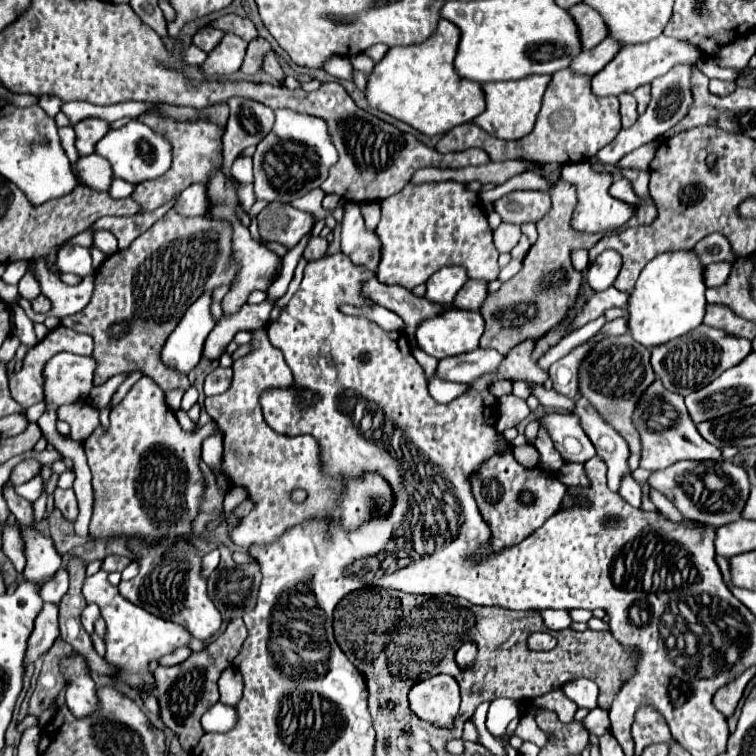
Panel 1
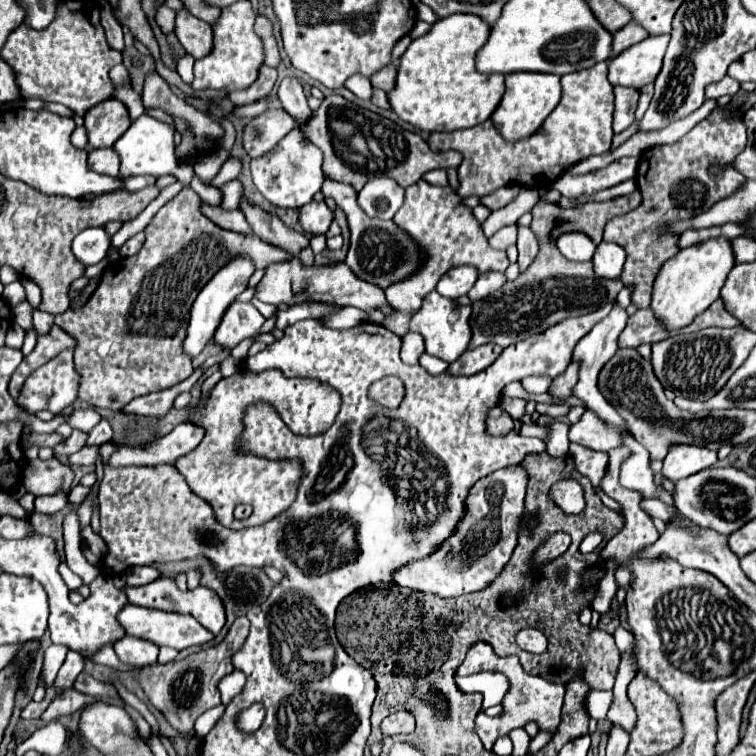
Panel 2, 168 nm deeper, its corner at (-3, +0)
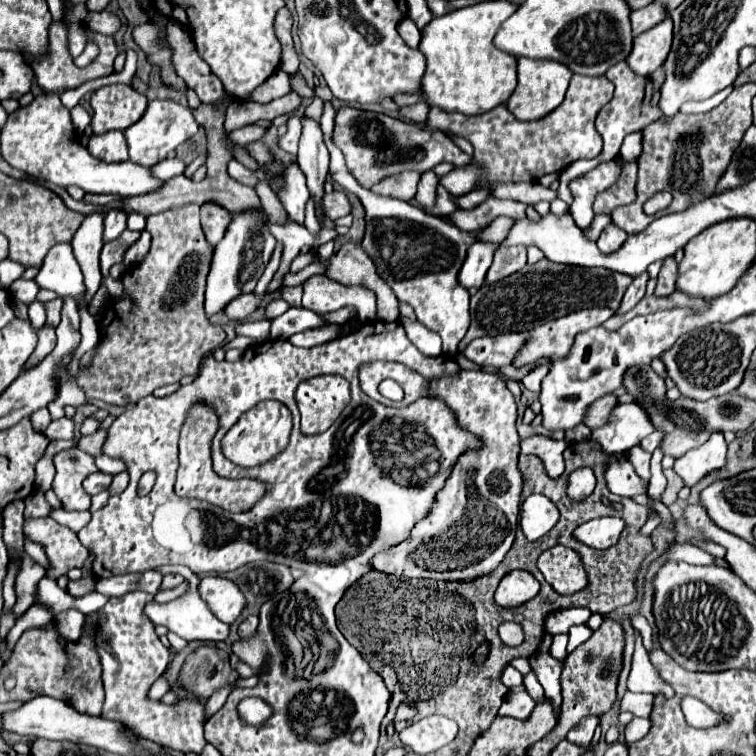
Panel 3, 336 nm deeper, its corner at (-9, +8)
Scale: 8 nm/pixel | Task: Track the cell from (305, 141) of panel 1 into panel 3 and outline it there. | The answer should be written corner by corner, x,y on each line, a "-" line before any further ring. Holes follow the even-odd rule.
293,164
283,172
283,178
285,178
285,188
279,194
281,204
287,210
291,222
305,226
305,204
309,200
305,176
303,172
299,172
299,166

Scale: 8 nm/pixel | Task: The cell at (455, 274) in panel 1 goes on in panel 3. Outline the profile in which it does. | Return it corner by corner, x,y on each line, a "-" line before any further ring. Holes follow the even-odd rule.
475,242
467,250
465,264
459,272
459,284
463,288
479,288
485,282
485,274
491,266
497,244
491,242

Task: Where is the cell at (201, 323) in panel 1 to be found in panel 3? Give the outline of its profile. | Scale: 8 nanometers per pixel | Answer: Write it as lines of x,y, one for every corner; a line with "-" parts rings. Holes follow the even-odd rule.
243,210
231,212
231,222
223,240
215,246
211,270
207,276
207,292
205,292
205,312
213,316
225,308
235,296
245,294
247,290
253,292
257,280
265,272
271,254
275,250
275,238
267,228
267,216
263,210

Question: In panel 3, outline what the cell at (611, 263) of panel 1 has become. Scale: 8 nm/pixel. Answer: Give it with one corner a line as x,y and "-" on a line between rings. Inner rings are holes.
609,224
599,240
597,240
597,246
601,252
615,252
615,248
619,248
619,244
623,244
623,240
627,240
627,232
623,232
619,226
615,224

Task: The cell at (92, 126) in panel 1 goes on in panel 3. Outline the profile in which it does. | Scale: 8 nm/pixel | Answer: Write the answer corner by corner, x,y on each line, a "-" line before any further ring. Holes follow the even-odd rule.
111,84
93,92
91,108
93,134
105,134
133,126
143,116
147,98
127,84

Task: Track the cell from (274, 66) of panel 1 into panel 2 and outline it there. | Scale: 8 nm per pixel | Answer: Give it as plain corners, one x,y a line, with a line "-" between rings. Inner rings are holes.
283,78
283,82
279,84
279,100
293,118
305,120
305,116
309,116
311,108
307,106
305,92
297,78

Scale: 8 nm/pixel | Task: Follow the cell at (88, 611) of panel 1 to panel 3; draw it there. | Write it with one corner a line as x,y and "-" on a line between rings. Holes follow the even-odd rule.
127,592
119,598
109,598
109,604
103,608
105,622
97,630
97,648
101,656
102,680
105,691
103,718
121,722
131,728
137,736
147,738
167,750
179,750
183,754
195,752
201,754
207,740
203,736
203,724
207,720
205,702
197,698
185,698
177,704
163,704
161,700
149,700
147,692
151,684
163,674
163,668
169,664
169,650
161,644
159,636
153,630
153,622
145,616
143,608
151,602
153,596
147,592

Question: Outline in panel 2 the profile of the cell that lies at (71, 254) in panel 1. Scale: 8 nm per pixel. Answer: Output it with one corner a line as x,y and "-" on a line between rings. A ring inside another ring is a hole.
87,228
75,236
71,248
73,248
73,256
81,264
91,266
91,264
99,264
105,258
109,244
111,238
103,232
103,228

